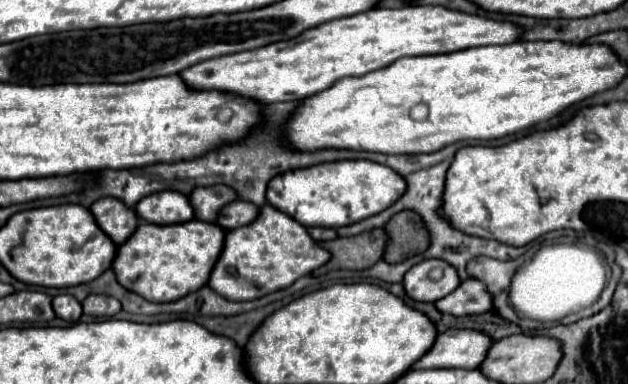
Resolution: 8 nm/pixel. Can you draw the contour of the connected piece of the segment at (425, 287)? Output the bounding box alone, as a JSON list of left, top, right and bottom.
[402,259,460,303]

